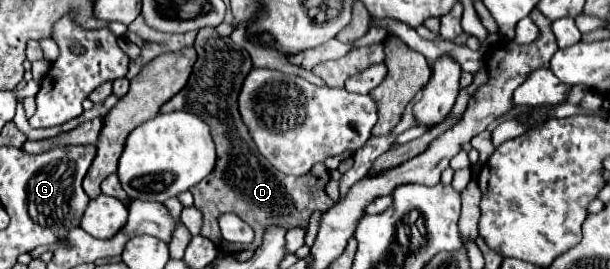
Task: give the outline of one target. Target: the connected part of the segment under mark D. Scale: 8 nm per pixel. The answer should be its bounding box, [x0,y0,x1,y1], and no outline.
[160,27,334,253]

